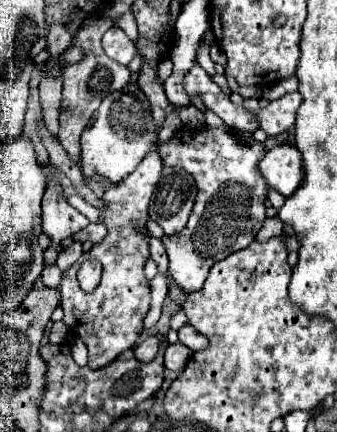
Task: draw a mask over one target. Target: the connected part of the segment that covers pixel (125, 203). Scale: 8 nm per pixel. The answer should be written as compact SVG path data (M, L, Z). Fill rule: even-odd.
M152 151L130 177L126 177L122 183L110 187L104 193L102 201L106 209L100 211L100 223L106 225L108 235L102 241L94 243L90 251L82 253L82 257L68 271L62 273L60 293L64 323L86 343L90 369L104 367L126 349L132 349L136 345L140 331L144 329L142 319L150 303L150 289L144 277L144 265L146 259L150 257L146 221L148 221L148 203L160 179L160 171L162 171L160 155L158 151ZM84 257L94 257L102 263L102 281L92 293L82 291L76 281L76 271Z

